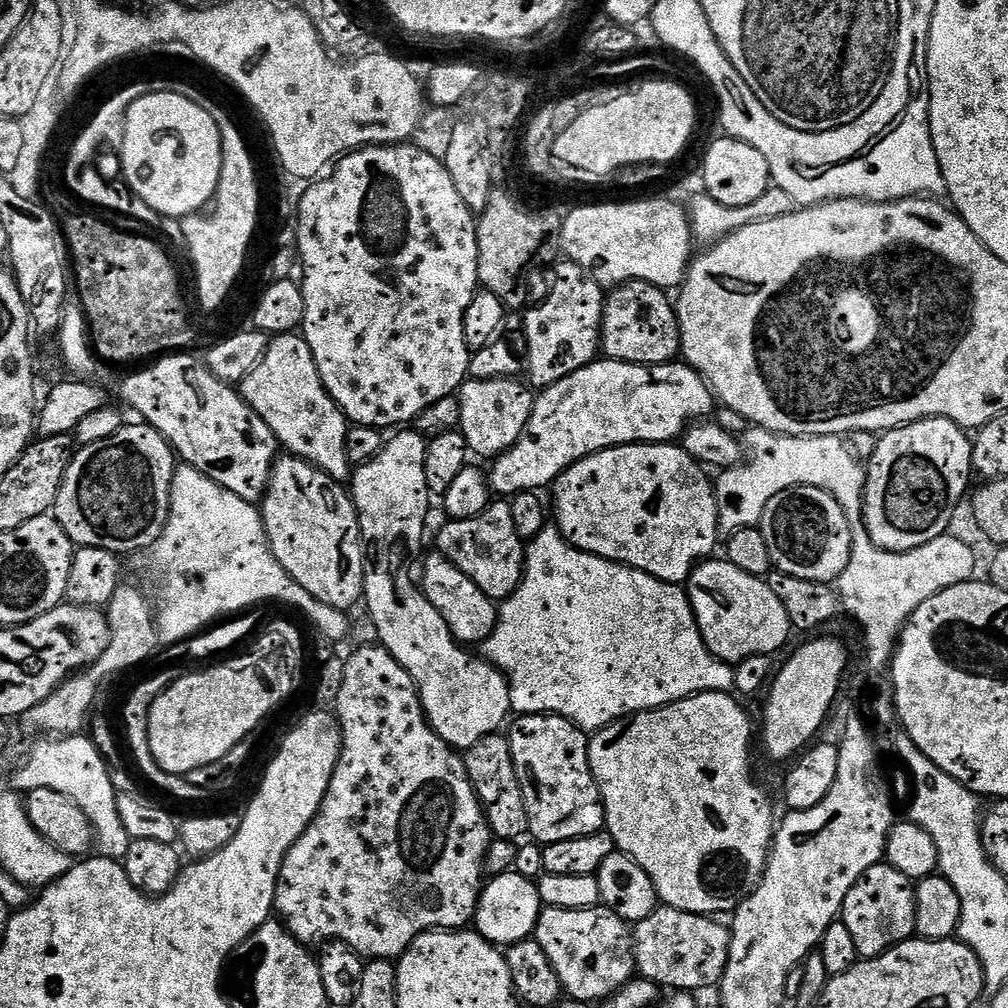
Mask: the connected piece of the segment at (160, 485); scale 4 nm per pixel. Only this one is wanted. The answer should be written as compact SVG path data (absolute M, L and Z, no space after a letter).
M125 423L123 428L102 442L85 444L73 455L68 463L66 474L62 478L62 486L58 490L58 498L54 515L66 530L73 545L98 547L102 550L124 554L124 552L140 552L151 548L152 543L162 534L168 524L168 511L172 501L172 479L178 467L178 457L172 451L168 439L151 423Z

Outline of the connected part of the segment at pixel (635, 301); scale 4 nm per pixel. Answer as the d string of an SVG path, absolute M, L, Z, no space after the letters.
M641 280L620 284L607 293L600 327L600 347L610 360L627 364L671 364L681 355L680 327L673 301L663 288Z

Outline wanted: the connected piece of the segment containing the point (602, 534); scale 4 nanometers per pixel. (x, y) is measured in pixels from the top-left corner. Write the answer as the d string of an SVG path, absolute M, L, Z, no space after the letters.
M679 443L671 444L623 444L617 448L603 448L600 452L595 452L593 456L582 458L574 462L556 479L552 492L552 504L554 509L554 524L559 528L564 539L576 548L581 548L584 552L589 552L595 556L600 556L604 560L613 560L615 564L626 564L629 568L637 568L646 574L650 574L659 580L665 580L671 584L683 585L688 576L696 569L697 564L709 559L716 548L716 540L721 539L718 530L718 510L716 509L716 489L713 481L708 480L709 473L703 464L699 464Z

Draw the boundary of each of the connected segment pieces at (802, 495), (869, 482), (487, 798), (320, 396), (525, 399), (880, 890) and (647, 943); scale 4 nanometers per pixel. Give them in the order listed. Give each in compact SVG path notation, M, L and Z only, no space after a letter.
M789 486L785 492L774 494L766 502L758 527L770 546L773 565L794 578L832 584L839 581L850 562L854 529L848 525L842 506L821 488Z
M932 416L928 420L916 420L902 428L879 437L876 449L872 452L872 461L867 461L864 478L864 511L862 528L879 548L888 552L909 552L934 538L945 535L956 516L956 507L960 499L970 492L968 483L974 480L972 471L972 440L965 429L958 427L953 420L941 416Z
M497 734L482 738L482 742L463 753L462 759L466 774L480 800L480 807L484 809L484 818L492 828L493 837L497 840L523 841L529 835L528 811L518 774L514 770L514 758L507 735Z
M303 335L275 337L258 366L239 385L244 401L260 415L262 422L274 430L277 441L289 453L321 468L326 475L344 482L349 479L350 465L346 458L346 434L350 421L344 411L324 389L314 354Z
M467 379L460 386L460 426L458 431L468 443L469 453L473 457L488 456L495 458L501 452L514 447L518 438L530 422L534 392L523 379L474 380Z
M887 862L870 866L850 894L846 894L842 923L854 937L857 957L875 960L895 944L916 936L916 884Z
M657 906L650 918L642 918L634 926L637 973L664 990L700 994L703 988L715 989L724 977L732 942L729 925L716 920L708 914Z

